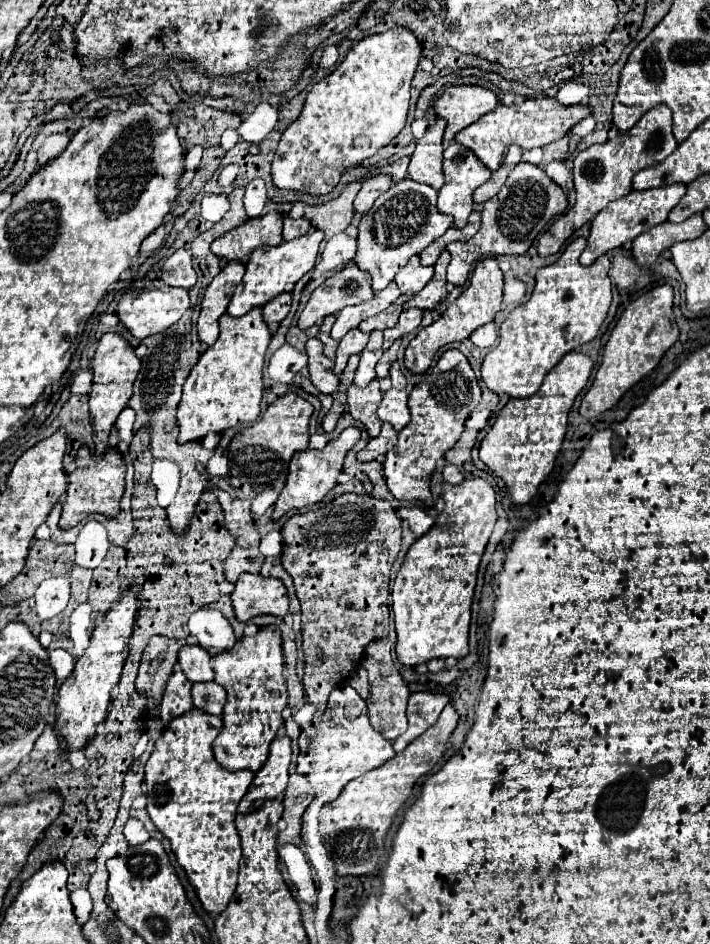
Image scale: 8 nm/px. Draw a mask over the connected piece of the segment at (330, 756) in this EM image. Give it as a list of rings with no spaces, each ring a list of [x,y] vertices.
[[[340,684],[330,694],[328,708],[322,714],[318,734],[312,738],[308,746],[308,756],[310,770],[306,772],[306,778],[314,788],[314,798],[320,796],[322,804],[326,804],[332,802],[350,780],[390,760],[394,756],[394,750],[390,740],[386,740],[380,732],[372,728],[366,716],[366,702],[360,698],[360,694],[352,686]]]

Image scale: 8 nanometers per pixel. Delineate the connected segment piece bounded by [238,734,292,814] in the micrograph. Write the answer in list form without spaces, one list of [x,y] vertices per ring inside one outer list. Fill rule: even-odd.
[[[276,736],[270,744],[270,756],[266,764],[256,772],[248,792],[238,804],[238,812],[254,812],[254,808],[260,808],[266,800],[278,798],[286,790],[288,782],[288,766],[290,766],[292,750],[290,750],[290,738]]]

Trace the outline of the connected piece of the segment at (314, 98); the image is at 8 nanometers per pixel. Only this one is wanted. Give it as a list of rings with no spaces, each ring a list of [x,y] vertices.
[[[392,28],[382,34],[366,36],[358,44],[354,44],[342,64],[330,76],[314,84],[300,116],[282,134],[272,160],[274,186],[310,196],[328,194],[334,190],[334,186],[340,182],[340,176],[348,168],[362,164],[362,160],[374,156],[380,148],[388,146],[406,124],[410,82],[418,68],[418,62],[420,46],[416,42],[416,36],[406,28]]]

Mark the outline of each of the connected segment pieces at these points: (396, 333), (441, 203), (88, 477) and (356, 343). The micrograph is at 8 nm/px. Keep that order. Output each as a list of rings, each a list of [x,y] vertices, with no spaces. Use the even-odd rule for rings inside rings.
[[[418,308],[404,310],[404,312],[400,314],[398,324],[396,324],[394,328],[384,330],[384,346],[382,346],[382,348],[386,350],[394,340],[398,340],[398,338],[402,338],[404,334],[416,330],[416,328],[420,326],[420,320],[422,320],[422,310],[418,310]]]
[[[450,142],[450,146],[444,150],[444,176],[446,182],[438,192],[438,210],[444,214],[450,214],[454,218],[454,228],[464,228],[468,222],[470,212],[474,210],[472,194],[478,186],[482,186],[490,178],[490,170],[478,162],[478,158],[464,146],[458,146],[456,142]]]
[[[82,446],[76,456],[76,470],[70,474],[66,498],[62,502],[60,528],[68,530],[80,524],[82,514],[104,514],[106,518],[114,518],[120,512],[120,498],[124,494],[124,478],[126,478],[126,464],[116,450],[108,450],[106,454],[96,458],[88,452],[88,446]]]
[[[358,328],[350,330],[338,344],[338,352],[336,352],[336,366],[334,366],[334,372],[336,374],[342,374],[342,370],[346,368],[346,362],[352,354],[360,354],[364,350],[364,346],[368,344],[368,334],[360,332]]]

